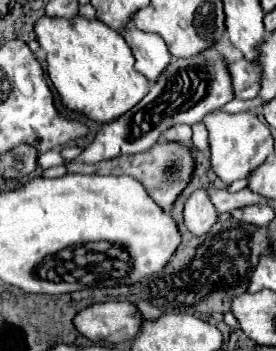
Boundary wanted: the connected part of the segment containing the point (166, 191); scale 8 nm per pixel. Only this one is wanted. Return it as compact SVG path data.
M158 142L148 152L130 154L130 156L126 154L126 156L104 160L98 164L84 164L84 162L72 160L72 162L64 162L64 166L68 172L80 172L80 174L130 174L144 184L144 188L148 190L152 200L164 212L168 212L172 208L176 196L184 190L184 186L188 186L188 180L194 172L194 160L190 156L190 148L184 144L178 144L178 142Z

